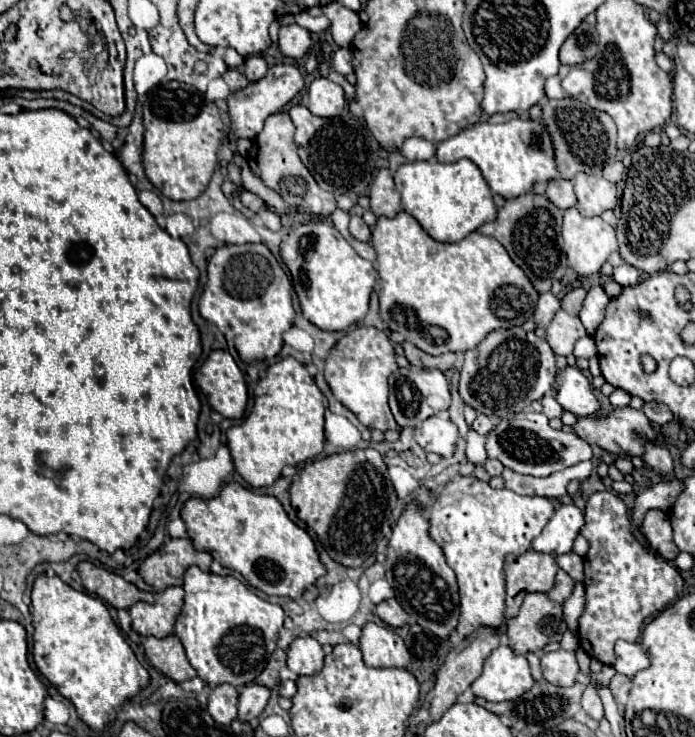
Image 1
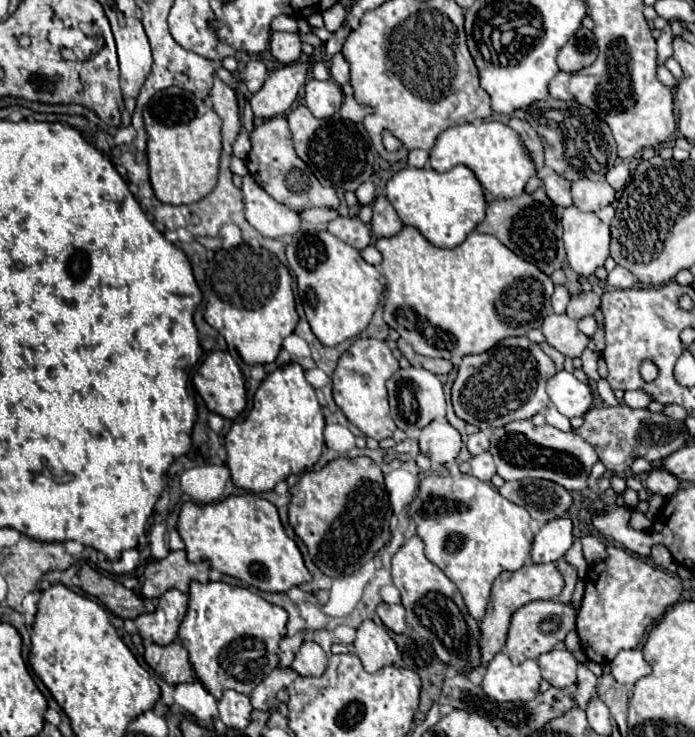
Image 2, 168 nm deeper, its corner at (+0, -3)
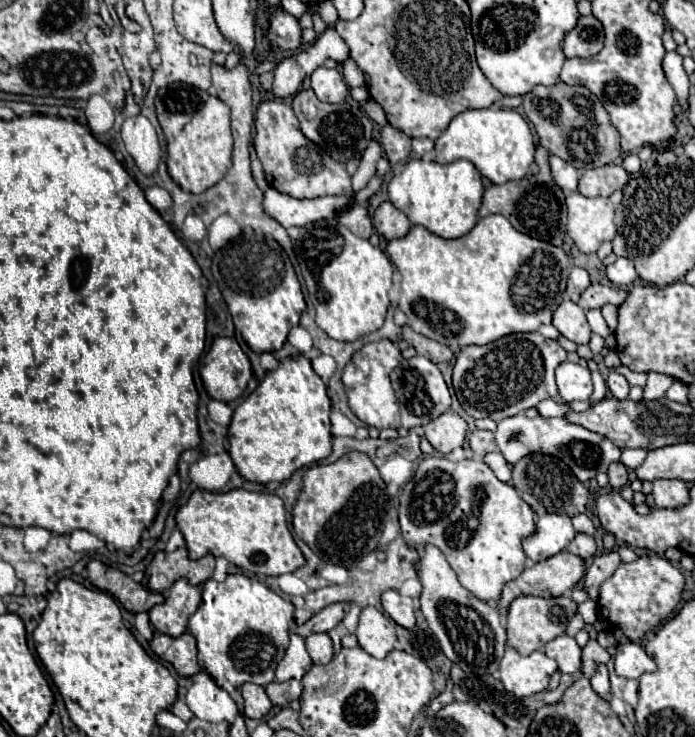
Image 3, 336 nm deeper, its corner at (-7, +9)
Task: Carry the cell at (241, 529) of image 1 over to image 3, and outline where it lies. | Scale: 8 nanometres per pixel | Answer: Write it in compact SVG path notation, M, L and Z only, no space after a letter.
M242 488L228 492L196 490L176 512L176 524L192 560L206 554L212 554L214 558L222 556L246 572L266 576L294 572L304 564L304 556L286 524L284 502L276 494L248 492Z

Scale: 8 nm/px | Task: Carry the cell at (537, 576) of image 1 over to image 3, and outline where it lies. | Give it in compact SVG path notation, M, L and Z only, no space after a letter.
M566 550L526 568L516 580L510 580L500 596L500 610L506 614L510 602L518 596L532 594L556 598L568 594L584 576L584 560Z

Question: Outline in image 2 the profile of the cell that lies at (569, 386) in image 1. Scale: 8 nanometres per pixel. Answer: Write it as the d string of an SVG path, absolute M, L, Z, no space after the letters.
M561 370L551 380L547 380L547 394L551 404L567 418L583 416L591 408L593 400L591 388L567 370Z

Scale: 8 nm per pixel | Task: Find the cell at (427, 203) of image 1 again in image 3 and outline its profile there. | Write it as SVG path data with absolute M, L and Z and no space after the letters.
M422 158L406 162L400 174L394 174L388 184L388 200L402 210L416 226L424 226L440 238L460 238L468 234L478 222L478 208L482 204L482 178L472 162L456 160L438 164Z

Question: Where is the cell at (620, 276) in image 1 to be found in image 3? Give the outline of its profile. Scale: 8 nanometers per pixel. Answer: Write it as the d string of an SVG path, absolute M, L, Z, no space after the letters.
M618 258L614 264L610 264L610 266L606 268L606 276L608 276L608 280L610 280L612 284L622 286L622 288L632 286L632 284L636 282L636 278L638 278L632 262L626 260L626 258Z

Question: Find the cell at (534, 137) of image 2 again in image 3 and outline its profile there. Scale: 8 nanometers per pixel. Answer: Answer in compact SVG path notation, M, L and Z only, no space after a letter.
M538 146L536 150L536 164L540 166L540 172L536 176L528 176L524 180L518 182L506 182L502 186L492 184L490 188L486 188L484 196L482 196L482 206L478 210L478 216L490 216L490 214L502 214L506 216L512 226L532 238L562 246L564 242L564 234L566 234L566 202L564 202L564 194L558 188L558 184L554 182L552 174L550 174L550 166L548 166L548 152Z

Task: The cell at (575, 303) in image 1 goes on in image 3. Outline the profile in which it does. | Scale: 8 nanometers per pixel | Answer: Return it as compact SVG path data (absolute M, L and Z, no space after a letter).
M592 284L582 292L578 306L584 310L592 310L592 308L602 308L604 304L618 306L618 304L622 304L622 300L626 300L624 288L608 288L602 284Z

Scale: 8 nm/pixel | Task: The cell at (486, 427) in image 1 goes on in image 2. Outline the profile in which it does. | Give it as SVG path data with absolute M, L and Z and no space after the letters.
M477 432L477 434L471 434L469 436L469 440L467 440L467 448L469 448L469 452L471 454L481 454L481 452L485 452L487 448L489 448L489 436L487 436L487 432Z

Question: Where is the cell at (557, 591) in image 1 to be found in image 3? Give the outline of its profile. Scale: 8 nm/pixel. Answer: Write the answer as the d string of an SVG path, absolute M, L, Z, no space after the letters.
M580 532L580 534L576 534L576 538L566 546L566 552L576 554L576 556L588 560L588 558L592 558L594 552L596 552L596 542L594 542L592 536Z

